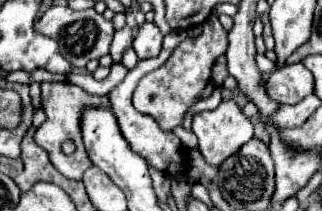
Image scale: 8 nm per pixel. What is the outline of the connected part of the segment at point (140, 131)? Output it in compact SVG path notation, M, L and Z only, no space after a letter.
M178 30L178 32L170 32L168 36L164 36L164 46L162 46L162 54L158 58L150 58L150 60L138 60L136 68L130 70L124 78L124 82L120 86L116 86L112 92L110 92L110 102L112 102L112 112L114 116L118 118L118 124L120 124L120 130L124 134L124 138L130 142L130 146L140 152L154 168L162 170L162 172L168 172L168 174L178 174L184 170L184 164L186 164L186 158L182 156L180 152L180 140L172 134L172 132L164 132L160 130L160 126L156 124L156 120L152 116L146 116L146 114L140 114L136 112L136 108L132 106L132 92L136 88L136 84L140 82L142 76L146 76L148 72L160 68L168 58L170 54L174 52L174 48L186 38L186 30Z

